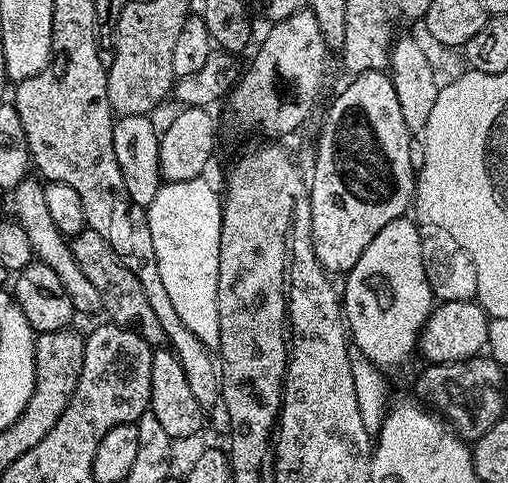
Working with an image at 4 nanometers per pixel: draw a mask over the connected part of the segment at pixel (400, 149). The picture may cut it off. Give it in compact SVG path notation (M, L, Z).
M385 70L358 72L353 80L333 100L325 112L321 133L317 136L317 161L313 164L313 180L309 184L311 202L311 242L315 258L330 274L347 274L359 262L359 254L371 246L371 238L387 226L387 222L402 219L410 211L417 191L415 169L411 166L414 145L409 145L411 133L403 122L390 73Z

